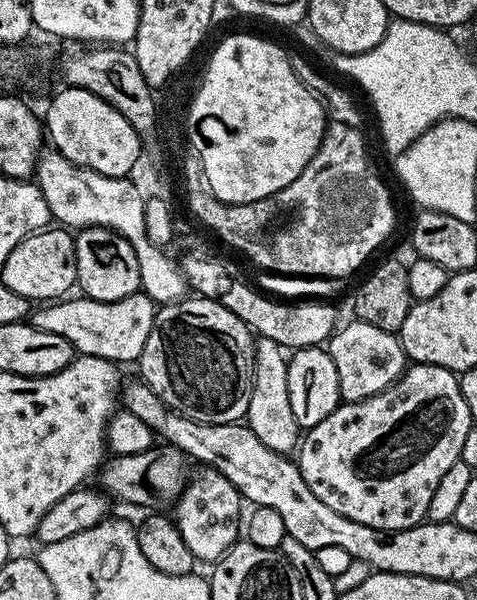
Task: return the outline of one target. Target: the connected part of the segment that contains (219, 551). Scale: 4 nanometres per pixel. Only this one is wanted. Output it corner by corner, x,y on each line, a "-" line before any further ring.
208,468
200,472
201,478
190,477
177,505
172,507
171,517
177,523
187,548
191,548
194,559
198,563
215,564
239,541
239,531
243,526
243,499
227,476

